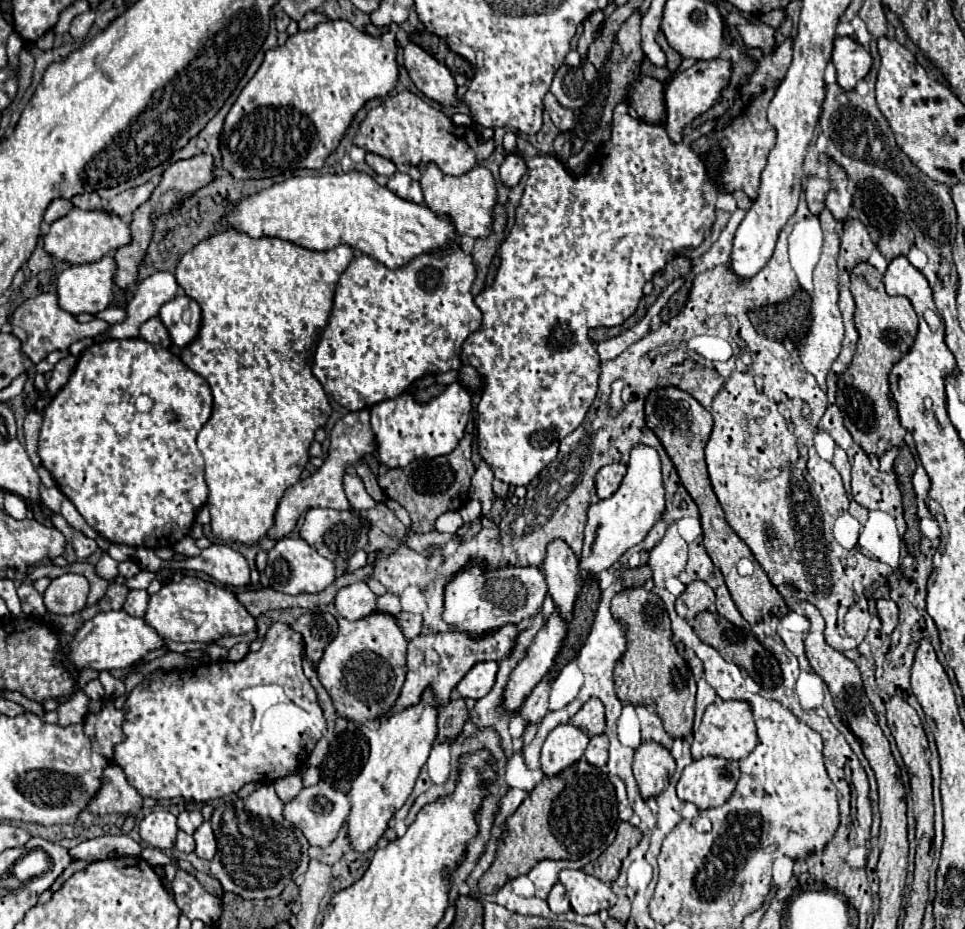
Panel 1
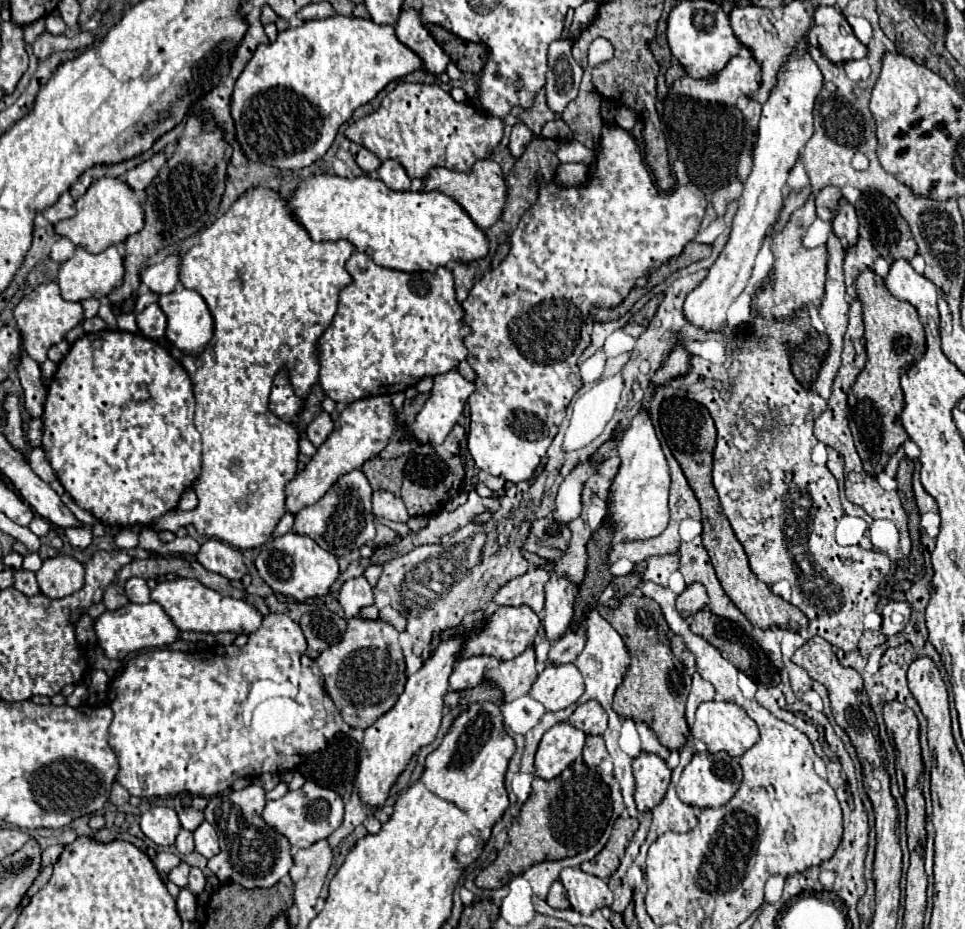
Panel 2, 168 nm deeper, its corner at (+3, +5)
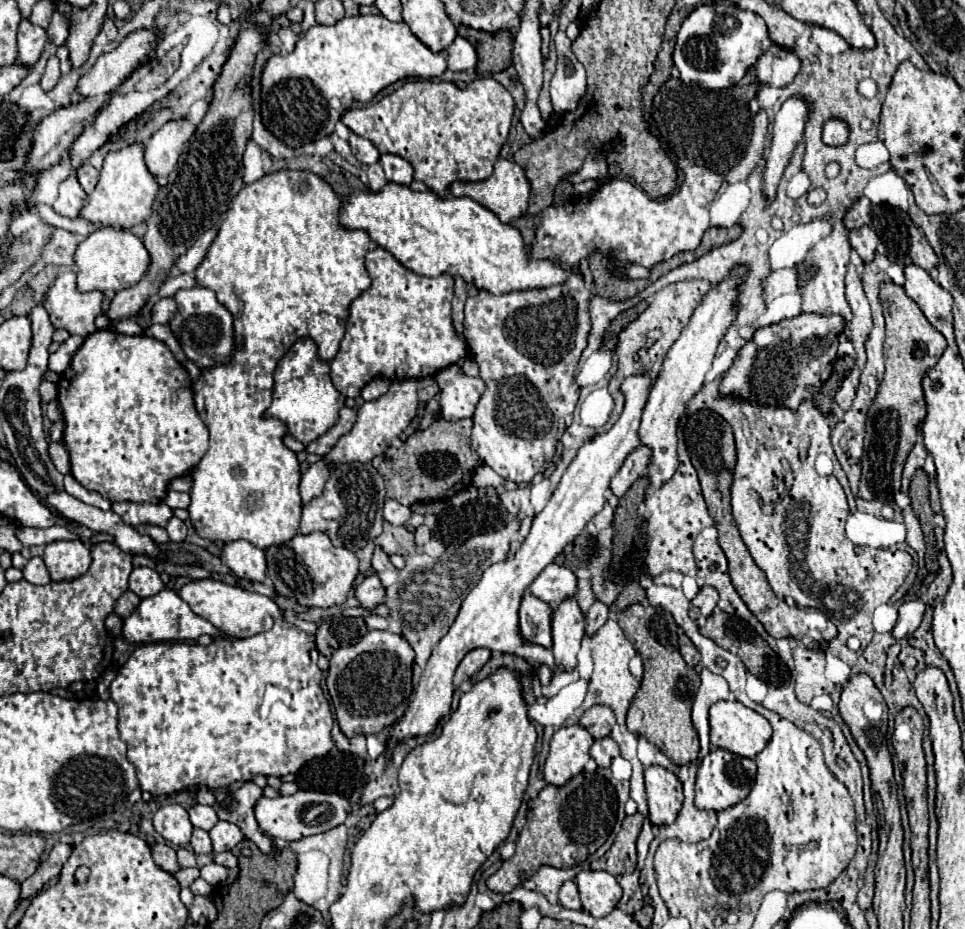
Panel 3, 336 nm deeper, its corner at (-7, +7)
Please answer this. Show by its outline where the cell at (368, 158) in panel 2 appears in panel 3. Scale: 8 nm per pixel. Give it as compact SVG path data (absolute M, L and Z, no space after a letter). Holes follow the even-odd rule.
M350 132L348 142L350 142L350 146L352 146L352 154L354 154L362 164L374 164L374 162L378 162L380 152L376 150L376 146L374 146L372 142L368 142L366 138L356 136L354 132Z

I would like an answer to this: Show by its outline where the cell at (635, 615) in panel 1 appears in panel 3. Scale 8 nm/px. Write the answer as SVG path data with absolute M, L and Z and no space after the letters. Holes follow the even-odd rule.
M634 604L618 614L618 624L644 662L642 686L636 692L632 706L628 710L628 730L652 742L678 766L696 762L698 736L690 720L690 710L692 710L692 700L700 686L700 678L688 664L684 668L684 658L678 650L678 636L676 636L678 626L672 614L662 608Z

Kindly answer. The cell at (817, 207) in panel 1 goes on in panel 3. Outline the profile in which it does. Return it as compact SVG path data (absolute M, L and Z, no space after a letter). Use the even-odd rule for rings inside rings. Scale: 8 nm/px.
M862 196L850 210L848 214L844 216L844 226L848 230L854 230L854 228L864 228L864 226L870 226L872 224L872 218L870 218L870 200L866 196Z

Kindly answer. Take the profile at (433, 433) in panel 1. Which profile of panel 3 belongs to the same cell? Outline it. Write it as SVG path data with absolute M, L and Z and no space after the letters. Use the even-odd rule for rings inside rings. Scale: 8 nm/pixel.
M456 364L444 368L436 378L440 384L440 408L444 418L472 418L474 408L486 390L484 382L480 378L466 376Z

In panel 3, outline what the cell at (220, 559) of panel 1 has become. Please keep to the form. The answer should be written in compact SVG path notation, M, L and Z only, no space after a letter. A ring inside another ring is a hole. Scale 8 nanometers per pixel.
M246 540L230 542L222 546L222 562L240 578L250 582L264 582L266 578L266 554Z

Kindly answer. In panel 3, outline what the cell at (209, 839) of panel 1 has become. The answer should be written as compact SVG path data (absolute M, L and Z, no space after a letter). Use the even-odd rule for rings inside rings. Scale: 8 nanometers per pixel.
M220 820L210 830L210 838L214 844L214 852L226 852L226 850L232 850L236 844L240 844L244 840L244 834L236 824Z

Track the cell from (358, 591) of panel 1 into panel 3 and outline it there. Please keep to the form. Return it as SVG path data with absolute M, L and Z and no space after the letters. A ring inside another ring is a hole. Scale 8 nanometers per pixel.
M370 574L370 576L362 578L362 582L356 586L356 598L368 610L382 604L384 596L386 596L386 590L384 590L384 586L382 586L382 582L376 574Z

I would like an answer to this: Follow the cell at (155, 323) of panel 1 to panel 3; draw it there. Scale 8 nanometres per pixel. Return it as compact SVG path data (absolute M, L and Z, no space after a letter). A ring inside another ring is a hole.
M160 298L152 308L152 322L154 324L168 324L176 314L174 298Z

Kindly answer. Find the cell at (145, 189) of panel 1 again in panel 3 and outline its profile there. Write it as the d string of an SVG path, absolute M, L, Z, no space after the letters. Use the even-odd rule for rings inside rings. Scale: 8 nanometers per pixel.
M176 118L166 122L148 142L146 142L146 164L154 176L168 176L176 166L184 144L194 134L194 126L188 118Z

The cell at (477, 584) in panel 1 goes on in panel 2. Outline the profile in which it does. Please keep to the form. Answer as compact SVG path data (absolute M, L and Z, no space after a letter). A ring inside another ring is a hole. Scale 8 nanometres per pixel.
M536 568L528 574L516 576L506 582L492 598L498 606L530 606L536 614L544 610L544 584L550 574L544 568Z

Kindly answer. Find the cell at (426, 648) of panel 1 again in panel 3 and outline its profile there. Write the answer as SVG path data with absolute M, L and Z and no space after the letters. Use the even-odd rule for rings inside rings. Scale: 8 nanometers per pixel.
M526 592L520 604L520 632L524 640L544 648L552 646L552 612L554 608L550 604Z

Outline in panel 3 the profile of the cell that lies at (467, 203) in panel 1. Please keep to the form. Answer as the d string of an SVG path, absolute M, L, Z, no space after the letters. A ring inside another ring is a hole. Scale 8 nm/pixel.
M498 158L496 164L494 164L494 174L482 182L454 182L450 186L450 194L460 198L460 196L468 196L472 200L476 200L478 204L482 204L484 208L496 212L496 216L500 216L500 220L504 222L512 222L516 218L520 218L526 208L528 208L528 200L530 200L530 194L532 194L532 188L530 188L530 182L526 178L526 172L522 166L518 166L516 162L512 160L506 160L506 158Z

